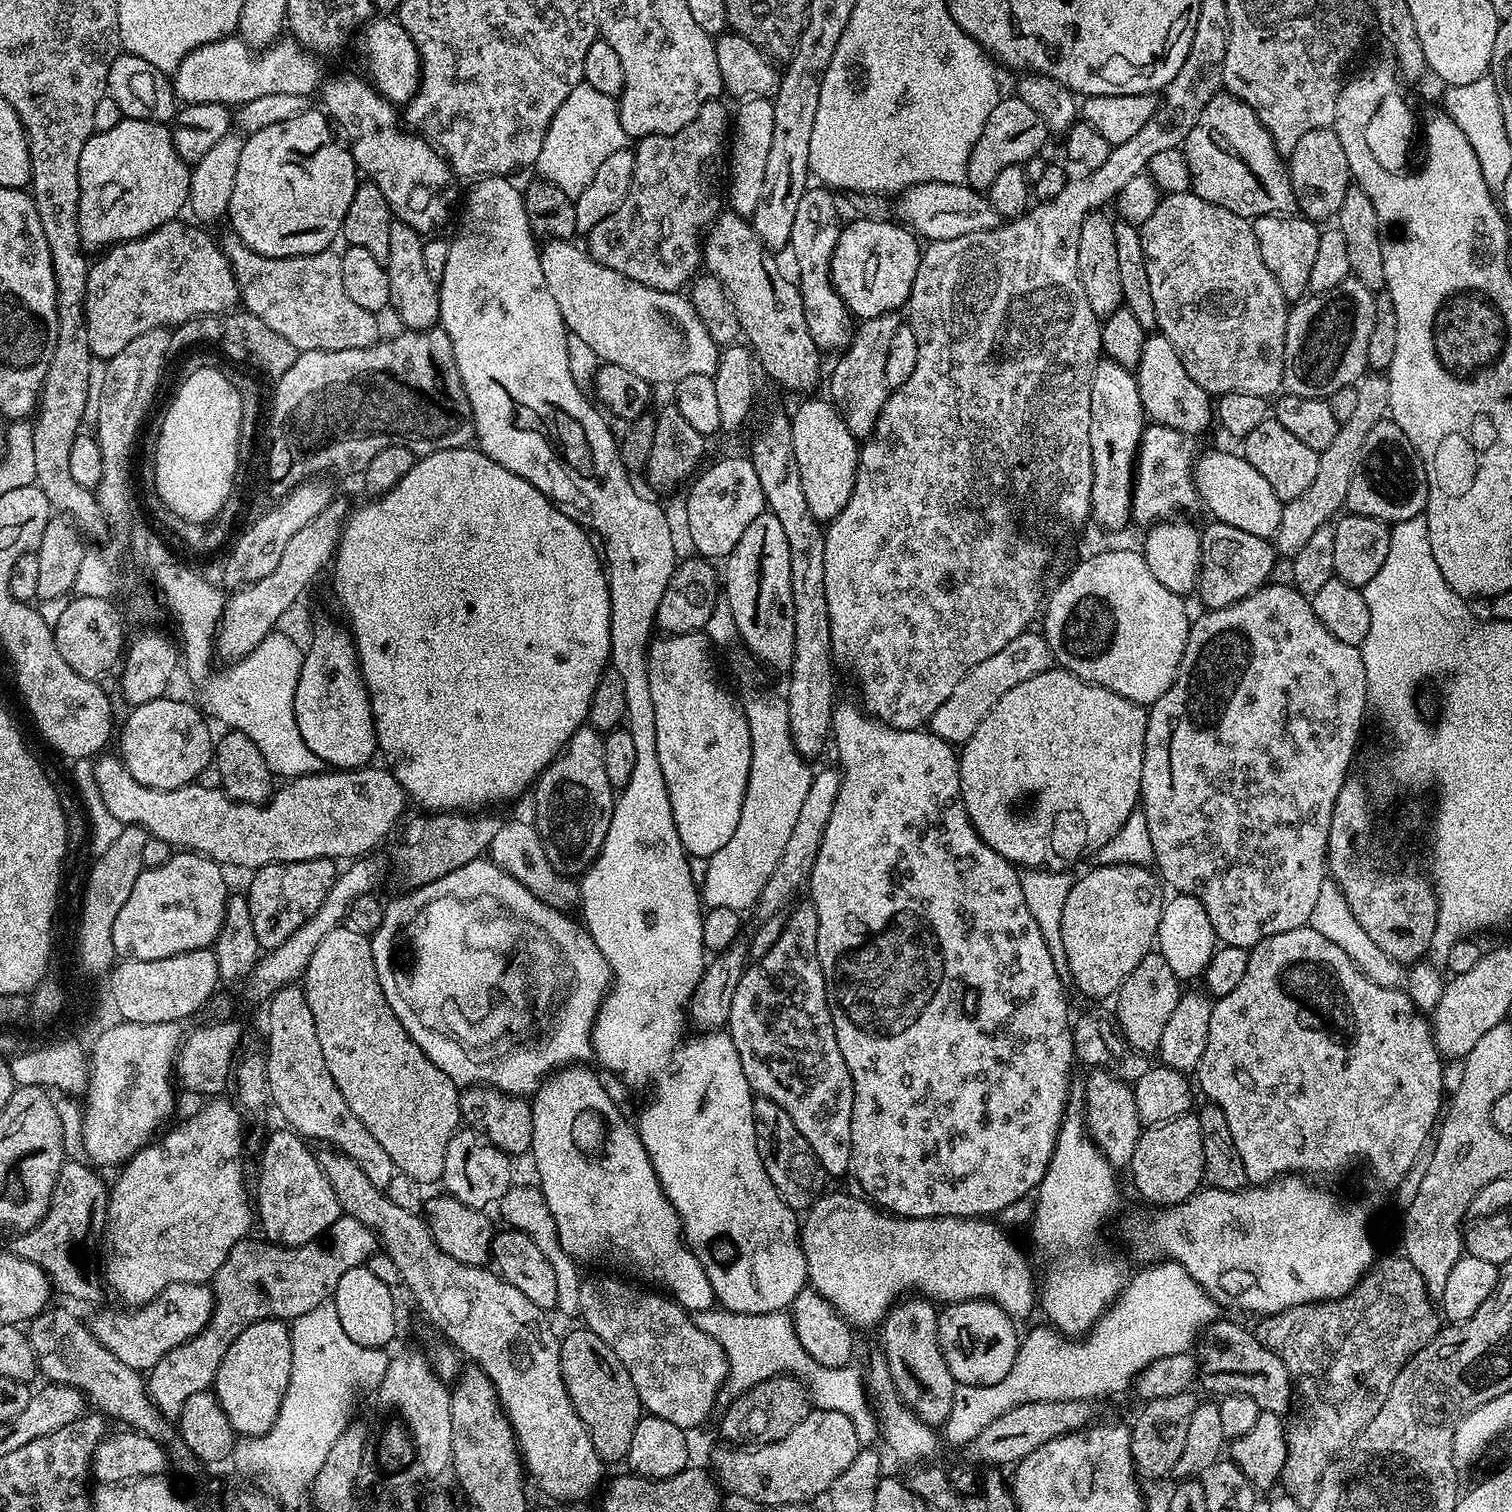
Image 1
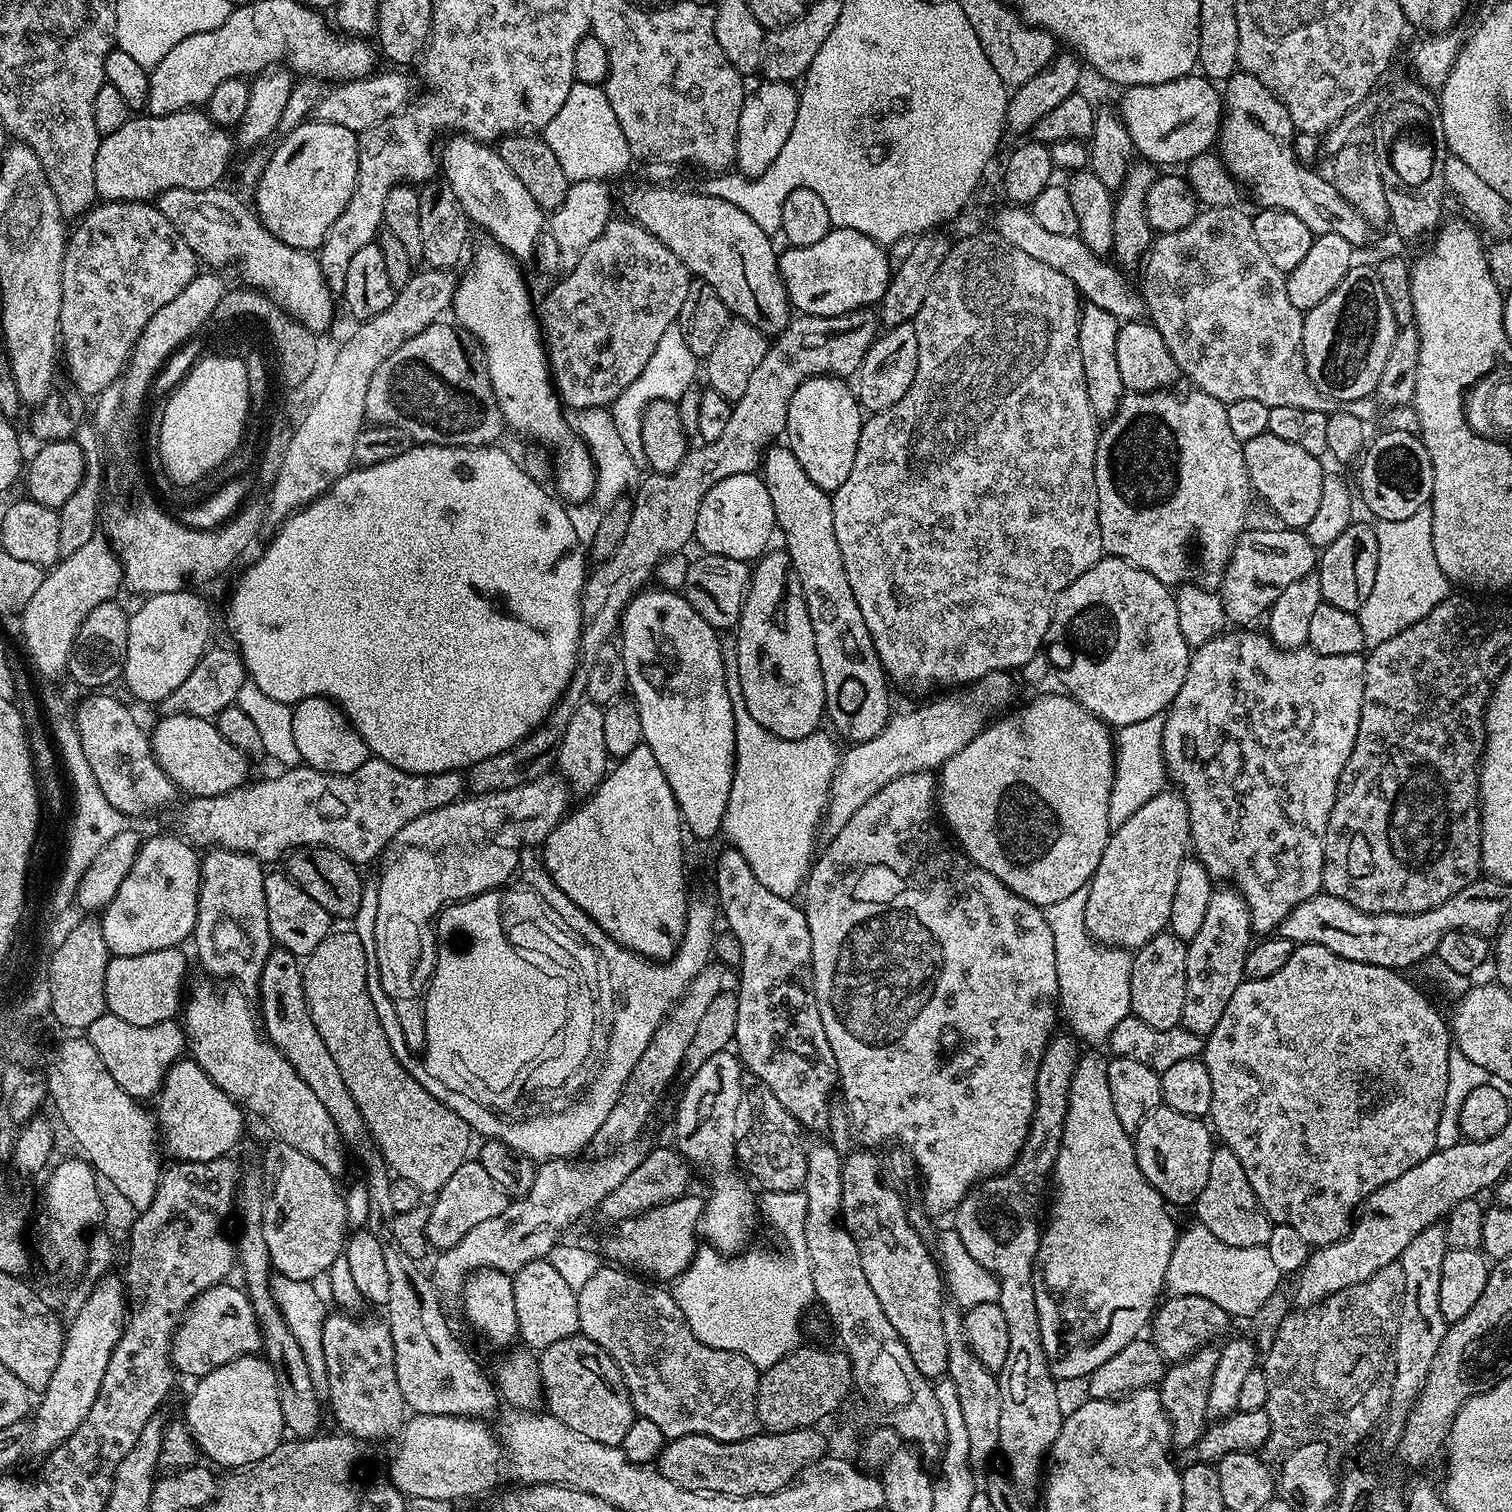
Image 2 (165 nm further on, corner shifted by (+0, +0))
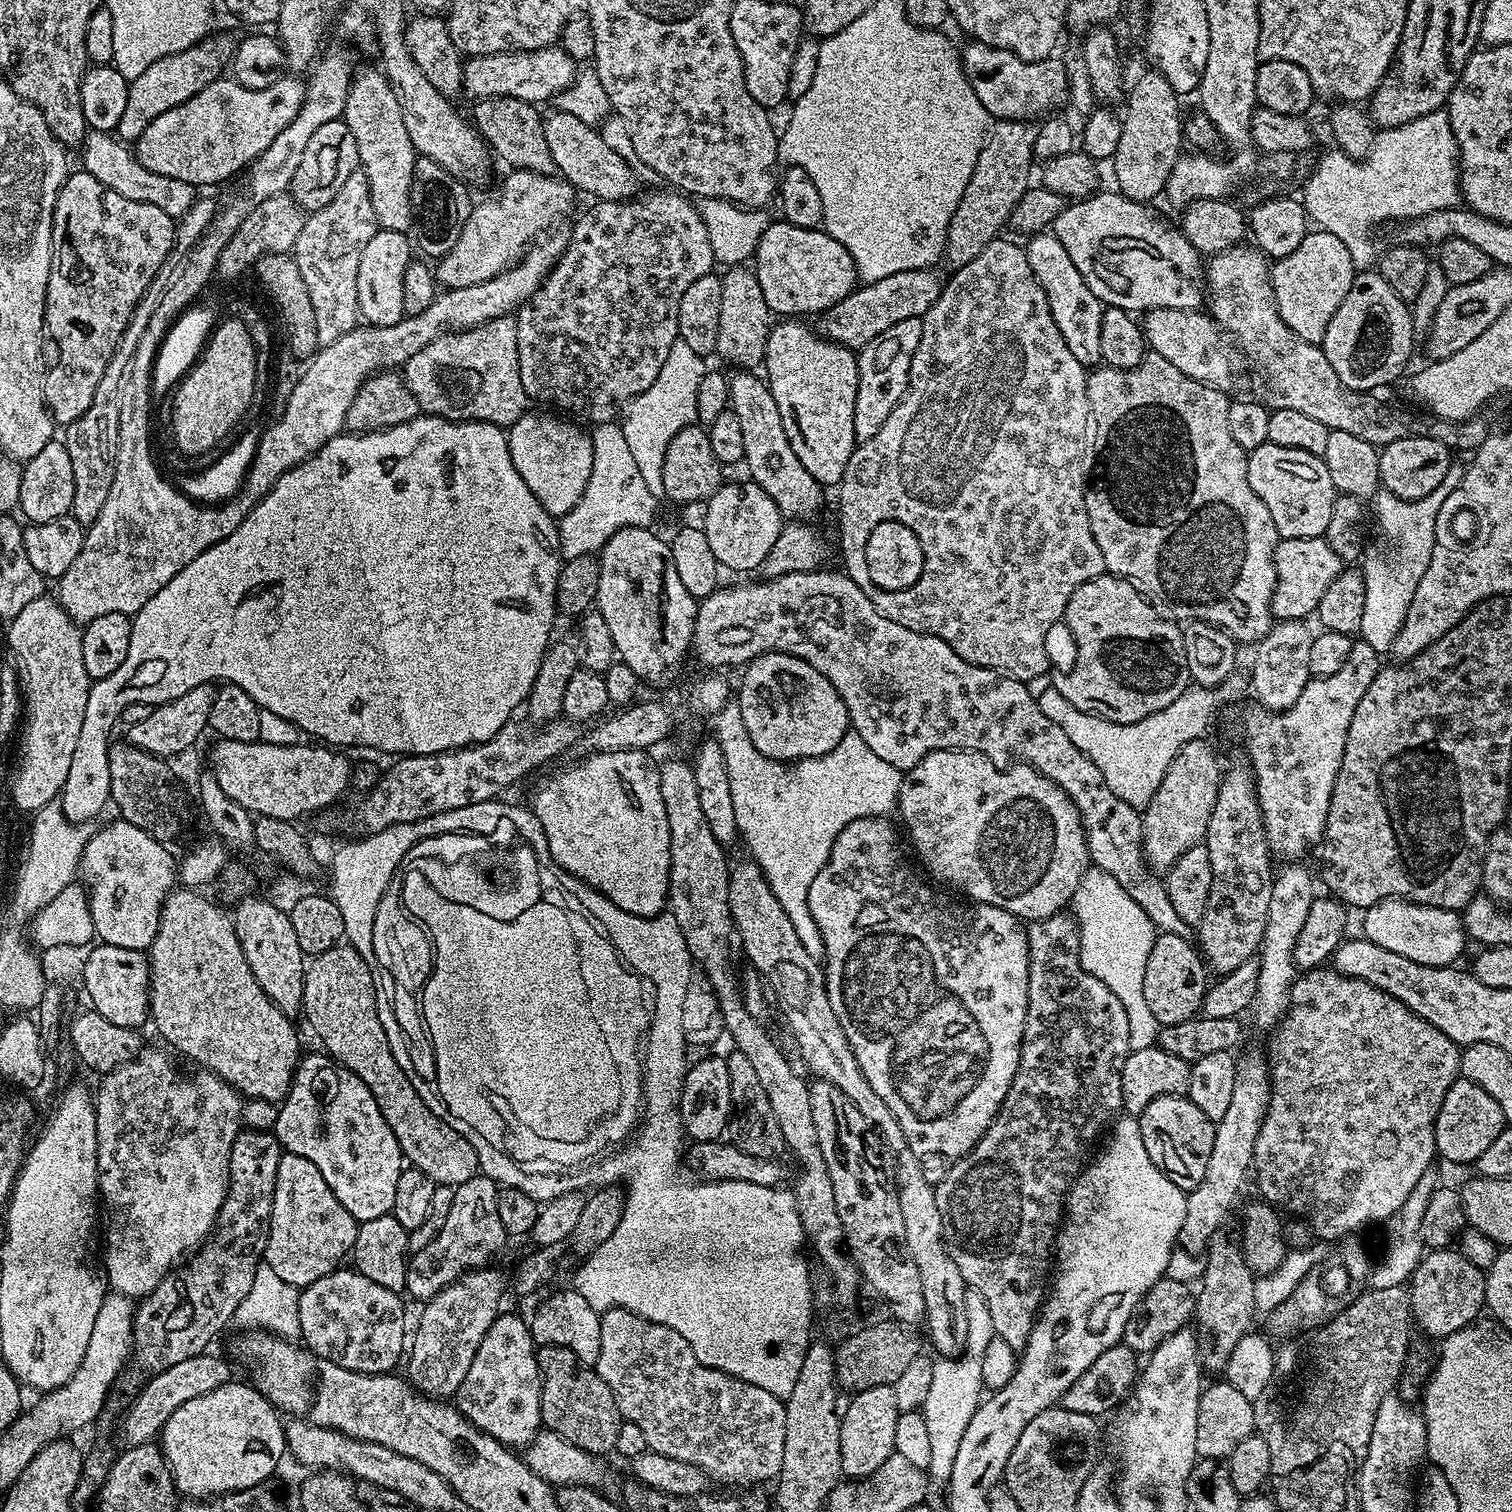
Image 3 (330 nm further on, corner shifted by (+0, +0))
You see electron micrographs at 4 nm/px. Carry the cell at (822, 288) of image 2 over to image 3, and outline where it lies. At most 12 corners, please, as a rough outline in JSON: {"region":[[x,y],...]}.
{"region":[[769,223],[754,257],[780,318],[856,291],[856,263],[820,228]]}

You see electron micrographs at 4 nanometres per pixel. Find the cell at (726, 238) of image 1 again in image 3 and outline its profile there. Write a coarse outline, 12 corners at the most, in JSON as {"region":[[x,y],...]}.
{"region":[[543,117],[556,172],[581,193],[630,200],[638,179],[595,127]]}

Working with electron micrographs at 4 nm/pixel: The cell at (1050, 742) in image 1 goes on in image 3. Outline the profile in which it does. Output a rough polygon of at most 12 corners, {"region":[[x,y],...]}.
{"region":[[926,754],[899,812],[933,881],[1025,922],[1090,867],[1023,762]]}

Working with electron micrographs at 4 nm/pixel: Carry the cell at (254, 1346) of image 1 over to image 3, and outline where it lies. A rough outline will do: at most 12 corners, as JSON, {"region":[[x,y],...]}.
{"region":[[251,1383],[190,1398],[158,1443],[181,1497],[271,1481],[281,1413]]}

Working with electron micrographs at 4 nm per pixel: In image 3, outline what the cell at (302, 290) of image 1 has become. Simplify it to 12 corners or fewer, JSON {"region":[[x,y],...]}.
{"region":[[89,131],[83,171],[102,186],[179,218],[194,186],[154,174],[127,143]]}

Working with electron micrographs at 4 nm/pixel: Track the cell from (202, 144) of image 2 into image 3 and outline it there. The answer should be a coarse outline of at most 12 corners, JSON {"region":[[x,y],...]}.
{"region":[[231,78],[158,114],[134,142],[193,186],[243,173],[294,122],[305,81]]}

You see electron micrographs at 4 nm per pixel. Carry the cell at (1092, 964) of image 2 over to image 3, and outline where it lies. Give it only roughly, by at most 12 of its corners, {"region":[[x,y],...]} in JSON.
{"region":[[1090,866],[1070,912],[1082,966],[1114,990],[1132,1051],[1162,1026],[1142,978],[1158,930]]}

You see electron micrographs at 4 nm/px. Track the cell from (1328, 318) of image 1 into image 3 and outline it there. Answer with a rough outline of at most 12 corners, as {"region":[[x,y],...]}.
{"region":[[1360,270],[1322,347],[1342,386],[1405,375],[1409,305]]}

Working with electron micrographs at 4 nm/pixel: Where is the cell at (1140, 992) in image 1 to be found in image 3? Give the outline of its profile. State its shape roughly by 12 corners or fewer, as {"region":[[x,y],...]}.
{"region":[[1160,932],[1142,991],[1161,1026],[1204,1007],[1210,972],[1197,945]]}

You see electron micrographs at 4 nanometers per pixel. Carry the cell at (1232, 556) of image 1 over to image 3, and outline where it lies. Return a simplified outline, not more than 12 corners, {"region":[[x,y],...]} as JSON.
{"region":[[1324,536],[1280,540],[1277,621],[1304,620],[1341,574]]}

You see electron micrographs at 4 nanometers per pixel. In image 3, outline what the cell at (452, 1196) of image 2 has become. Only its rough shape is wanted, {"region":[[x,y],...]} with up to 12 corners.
{"region":[[455,1185],[450,1214],[411,1253],[407,1295],[433,1300],[506,1241],[498,1185]]}

